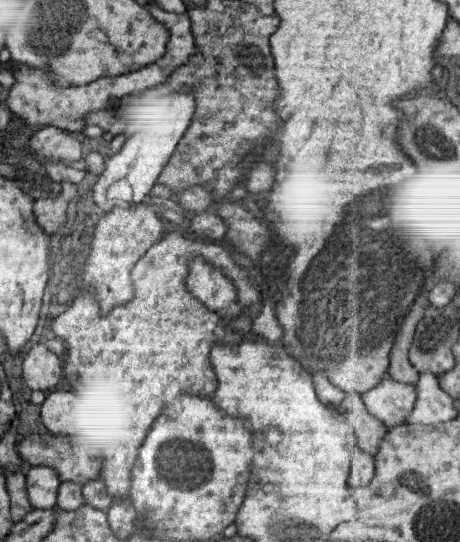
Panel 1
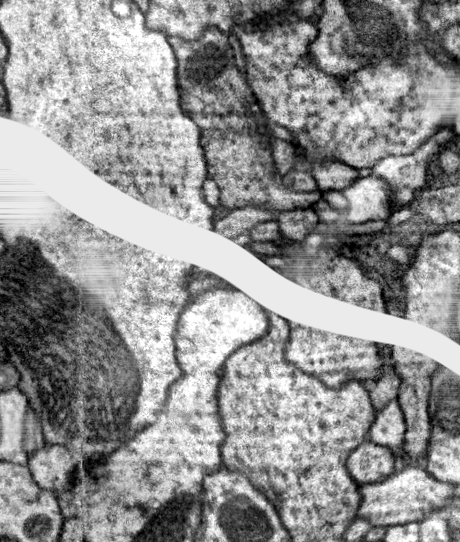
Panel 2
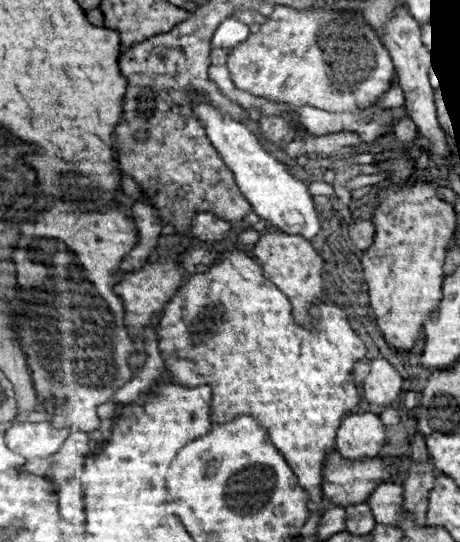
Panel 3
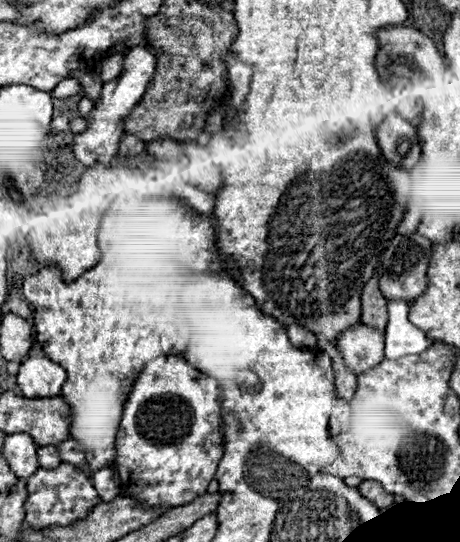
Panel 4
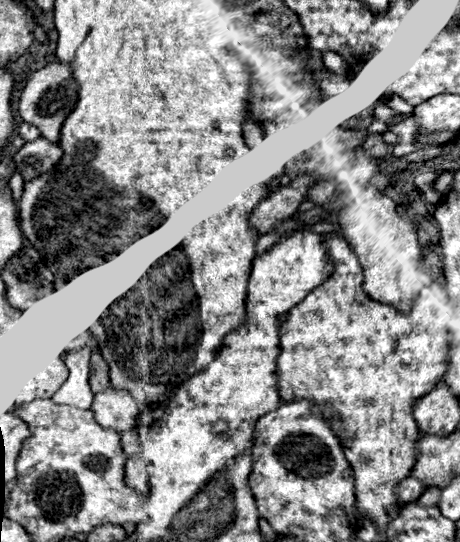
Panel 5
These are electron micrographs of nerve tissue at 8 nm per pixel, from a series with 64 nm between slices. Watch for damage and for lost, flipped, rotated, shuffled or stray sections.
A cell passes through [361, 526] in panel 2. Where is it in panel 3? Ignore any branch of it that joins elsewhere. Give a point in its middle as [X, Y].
[332, 522]

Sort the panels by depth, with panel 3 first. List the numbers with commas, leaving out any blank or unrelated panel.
3, 1, 4, 5, 2

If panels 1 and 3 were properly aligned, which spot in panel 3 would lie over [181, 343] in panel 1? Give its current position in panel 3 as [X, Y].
[241, 373]

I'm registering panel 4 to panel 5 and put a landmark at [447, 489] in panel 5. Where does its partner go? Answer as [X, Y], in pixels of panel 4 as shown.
[26, 449]

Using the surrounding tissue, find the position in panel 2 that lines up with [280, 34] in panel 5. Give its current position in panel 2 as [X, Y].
[237, 111]

